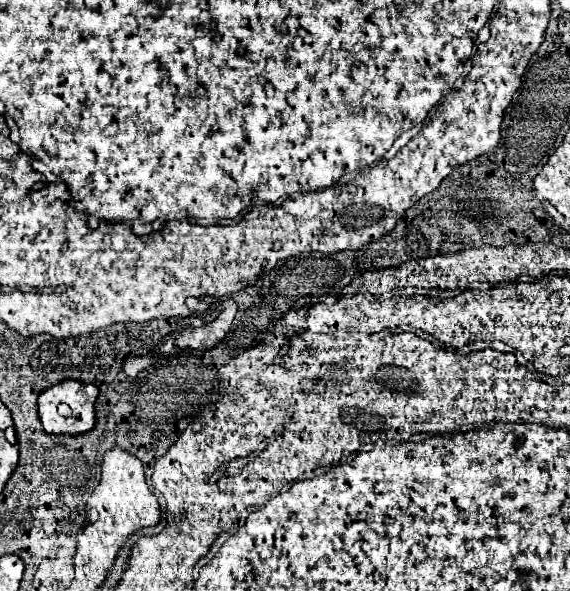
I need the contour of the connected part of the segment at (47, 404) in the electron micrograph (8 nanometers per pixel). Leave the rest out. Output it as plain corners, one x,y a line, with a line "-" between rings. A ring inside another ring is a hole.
62,380
38,394
38,416
48,434
84,434
94,428
94,402
98,388
78,380
-
58,404
68,404
72,414
60,416

